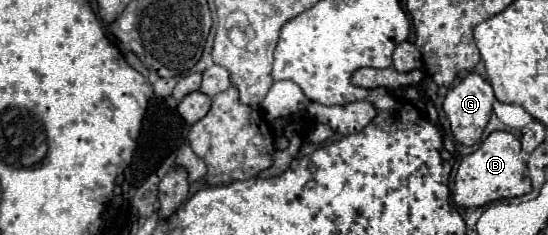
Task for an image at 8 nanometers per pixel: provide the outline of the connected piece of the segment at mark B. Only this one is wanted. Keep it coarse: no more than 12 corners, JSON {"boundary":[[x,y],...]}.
{"boundary":[[494,131],[462,157],[454,203],[532,191],[520,141]]}

